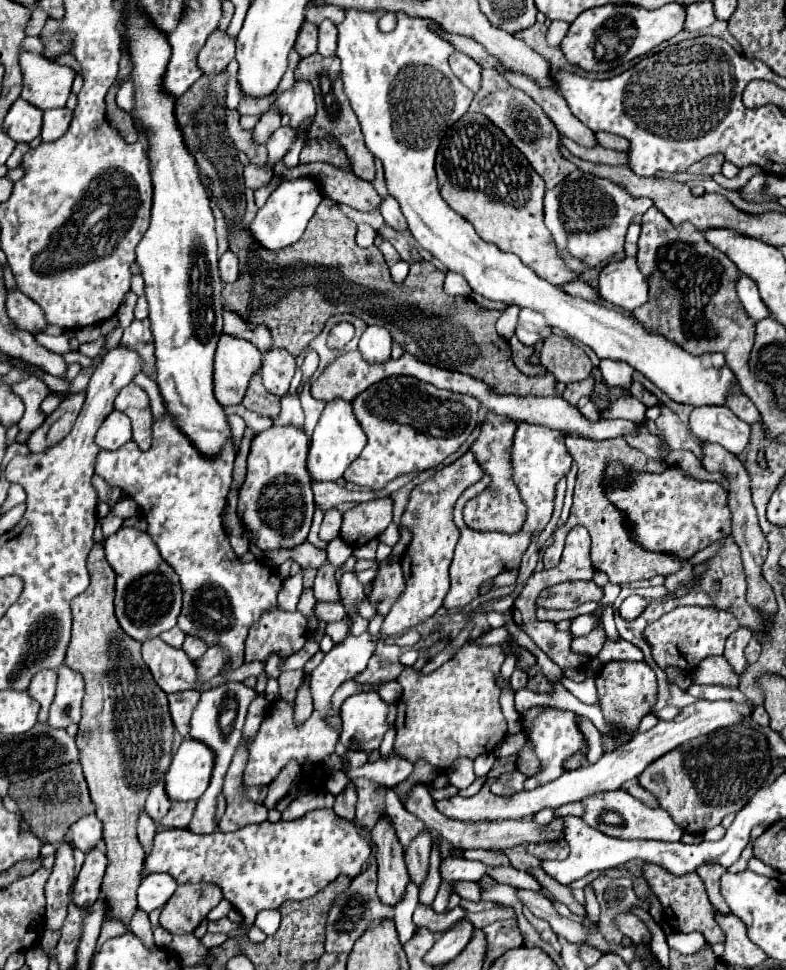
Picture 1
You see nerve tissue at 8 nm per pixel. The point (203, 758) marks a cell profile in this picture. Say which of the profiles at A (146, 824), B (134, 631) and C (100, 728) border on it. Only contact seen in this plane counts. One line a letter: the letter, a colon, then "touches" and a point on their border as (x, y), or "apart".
A: apart
B: apart
C: touches (169, 765)

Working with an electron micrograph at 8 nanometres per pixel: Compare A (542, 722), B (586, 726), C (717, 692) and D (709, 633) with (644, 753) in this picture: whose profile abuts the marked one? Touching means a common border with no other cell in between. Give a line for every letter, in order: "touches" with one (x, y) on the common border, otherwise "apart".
A: touches (545, 783)
B: touches (596, 761)
C: touches (722, 699)
D: apart

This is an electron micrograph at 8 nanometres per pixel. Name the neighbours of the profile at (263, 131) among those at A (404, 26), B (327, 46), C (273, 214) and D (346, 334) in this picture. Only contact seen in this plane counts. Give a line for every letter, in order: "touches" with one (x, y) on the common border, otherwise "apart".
A: apart
B: apart
C: apart
D: apart

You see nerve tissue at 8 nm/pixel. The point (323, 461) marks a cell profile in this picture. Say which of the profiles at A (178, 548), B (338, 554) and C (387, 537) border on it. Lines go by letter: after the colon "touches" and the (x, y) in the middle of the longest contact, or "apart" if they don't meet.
A: apart
B: apart
C: apart

